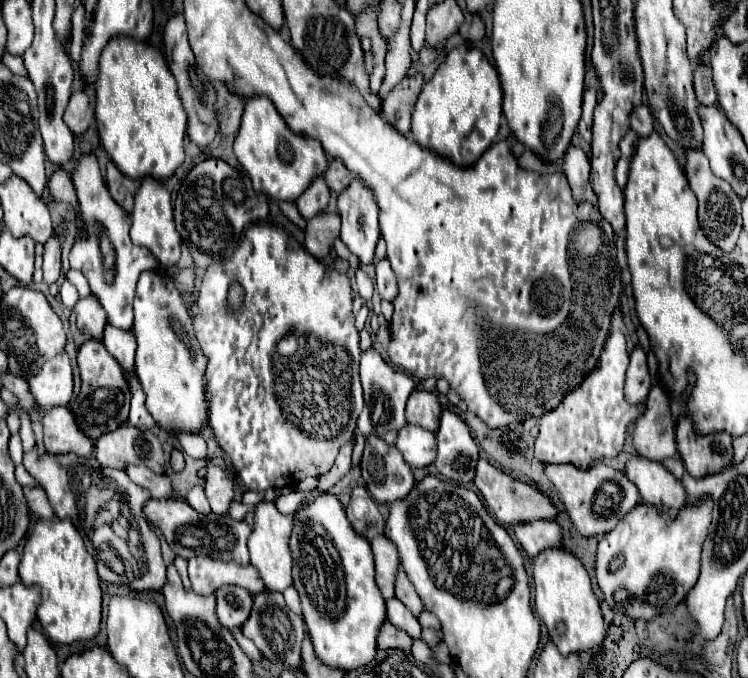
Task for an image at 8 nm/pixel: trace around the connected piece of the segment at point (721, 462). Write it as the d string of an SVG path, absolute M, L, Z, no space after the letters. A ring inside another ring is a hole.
M686 413L678 419L676 441L686 471L696 479L718 473L732 463L732 437L726 433L694 433L694 421L690 423L690 415L686 417Z

